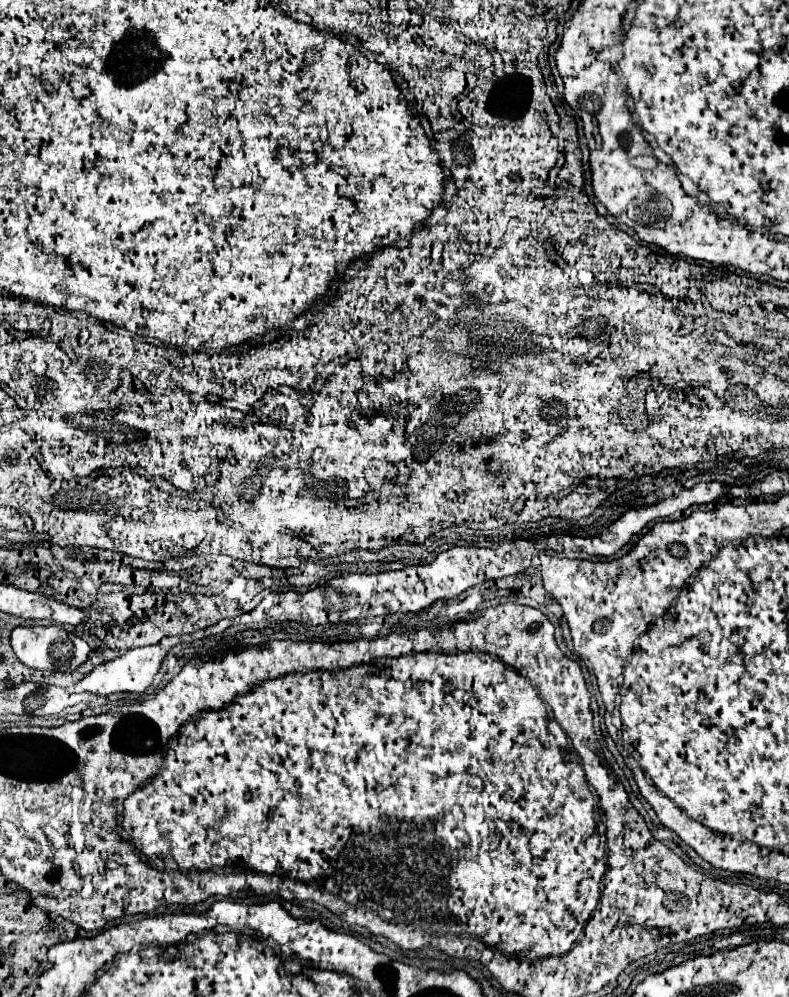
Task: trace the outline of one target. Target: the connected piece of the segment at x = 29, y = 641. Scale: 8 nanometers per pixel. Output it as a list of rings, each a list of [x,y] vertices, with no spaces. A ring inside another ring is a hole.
[[[19,626],[11,632],[11,648],[25,666],[51,672],[73,672],[89,656],[87,642],[81,640],[77,634],[65,630],[63,626]]]

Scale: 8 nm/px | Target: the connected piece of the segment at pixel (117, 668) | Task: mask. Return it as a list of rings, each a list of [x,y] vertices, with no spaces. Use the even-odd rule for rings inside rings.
[[[161,646],[133,648],[133,650],[129,650],[121,658],[113,658],[109,662],[99,664],[93,672],[89,672],[83,680],[79,680],[73,690],[75,692],[89,692],[89,694],[95,694],[95,696],[107,696],[107,694],[115,694],[115,692],[143,694],[151,686],[153,676],[157,674],[157,670],[159,670],[165,654],[167,654],[167,650],[163,650]]]

